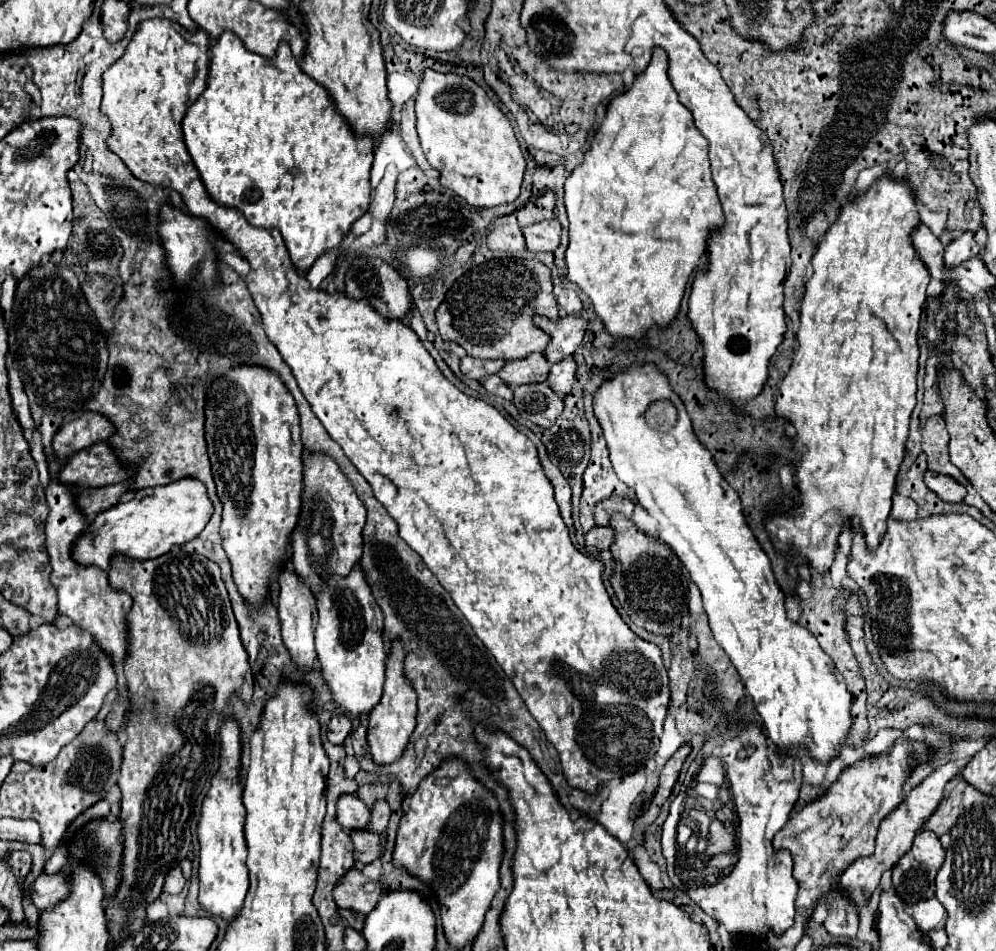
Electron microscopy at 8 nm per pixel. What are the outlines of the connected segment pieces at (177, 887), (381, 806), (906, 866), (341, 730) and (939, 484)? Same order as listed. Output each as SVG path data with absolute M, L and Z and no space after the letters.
M174 867L166 875L166 883L164 883L162 891L166 891L166 893L180 893L184 889L184 885L186 885L186 879L182 877L180 867Z
M386 797L378 799L374 803L372 811L374 811L374 827L370 827L370 831L372 833L382 833L386 829L386 825L388 825L388 819L390 819L390 805L388 805Z
M922 831L914 845L892 867L892 883L906 903L918 903L934 897L934 877L942 867L944 849L934 831Z
M336 715L330 719L330 725L328 725L328 741L334 743L334 745L342 745L344 739L350 735L352 731L352 723L346 715Z
M926 471L924 483L930 491L934 491L942 501L948 501L948 503L960 503L966 495L966 489L958 481L950 479L948 475Z

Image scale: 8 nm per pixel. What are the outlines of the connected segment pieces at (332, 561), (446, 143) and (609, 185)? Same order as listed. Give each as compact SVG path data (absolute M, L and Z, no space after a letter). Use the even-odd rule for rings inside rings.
M304 449L302 465L302 511L300 521L292 531L292 563L294 571L298 571L298 575L302 575L302 579L314 589L322 577L334 573L348 575L360 561L366 507L328 453L308 453L308 449Z
M426 69L416 97L416 129L428 163L440 171L440 183L452 189L462 199L466 199L468 205L498 207L518 199L524 169L526 169L524 153L520 149L520 143L516 139L516 133L508 117L486 95L486 91L480 85L476 85L470 77L460 77L454 73L444 75Z
M654 49L648 67L640 75L634 77L632 87L628 91L624 91L622 95L616 95L614 99L610 99L606 117L600 123L600 127L596 129L590 149L584 153L584 161L566 179L564 205L566 205L568 221L570 221L570 227L568 227L570 243L568 243L568 249L566 249L568 279L572 283L576 283L590 297L590 301L594 303L594 309L602 317L606 329L612 335L642 337L648 327L652 327L652 325L662 325L664 327L670 321L674 321L674 317L678 315L680 301L684 297L688 277L694 273L694 269L700 269L702 263L706 263L706 259L704 259L706 235L710 235L710 229L714 229L714 227L718 227L718 223L722 223L724 215L722 215L722 207L720 207L720 201L718 201L718 195L716 195L716 185L714 185L712 173L710 173L708 141L696 129L690 111L678 101L678 93L674 91L674 87L672 87L672 83L668 79L668 55L666 55L666 51Z

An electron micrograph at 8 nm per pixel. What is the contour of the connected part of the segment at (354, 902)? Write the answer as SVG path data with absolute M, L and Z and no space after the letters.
M358 869L348 871L346 879L338 883L338 887L334 889L334 899L338 907L358 911L362 915L368 915L376 907L380 897L382 897L380 881L368 879Z

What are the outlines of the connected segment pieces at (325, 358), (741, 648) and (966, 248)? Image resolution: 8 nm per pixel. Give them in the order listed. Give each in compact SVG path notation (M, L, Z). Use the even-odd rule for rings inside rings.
M148 19L142 21L136 35L132 37L130 45L126 47L126 53L118 59L118 63L114 63L106 73L104 73L104 99L102 99L102 113L106 113L110 117L110 125L112 125L112 135L108 139L108 147L112 153L116 153L124 165L130 169L130 173L144 181L150 183L152 187L162 187L168 189L172 187L182 201L186 203L188 211L194 217L206 219L210 223L210 227L214 227L214 231L218 235L222 235L222 239L226 239L228 243L234 245L234 249L240 251L242 259L248 261L250 271L242 277L246 281L246 287L254 299L256 309L260 311L262 317L262 327L268 335L268 339L276 345L276 349L280 351L280 355L284 357L284 361L288 363L288 367L292 369L296 383L300 387L300 391L304 393L306 401L310 403L314 415L320 419L320 423L324 425L324 429L328 431L328 435L344 449L346 457L354 463L354 467L364 475L364 479L370 483L374 497L386 507L386 511L394 517L394 521L400 527L400 537L424 559L426 567L436 575L436 579L442 583L442 587L450 593L452 601L456 603L456 607L462 611L462 615L468 619L470 627L474 629L476 637L488 647L488 651L494 655L496 663L506 671L506 675L510 677L510 681L514 683L514 687L518 689L518 693L522 695L528 711L534 715L534 719L540 723L540 727L544 729L546 737L550 739L550 743L556 747L562 767L564 767L564 775L568 779L568 785L574 789L580 789L584 793L594 795L602 785L606 785L612 779L620 779L628 773L634 773L638 767L642 767L650 755L656 753L658 749L658 735L662 733L662 721L664 715L668 711L668 701L670 701L670 689L668 689L668 673L664 669L662 663L662 655L660 649L654 643L648 643L644 639L640 639L618 615L618 611L614 609L604 581L602 581L602 561L592 559L590 555L580 553L568 535L568 529L560 517L558 505L554 503L554 491L542 471L542 465L538 461L538 453L534 443L520 433L516 427L512 427L498 409L494 409L492 405L474 399L466 393L462 393L460 389L456 389L438 369L438 365L434 363L432 355L424 349L422 341L418 339L418 335L410 329L408 323L400 321L400 319L384 319L378 311L374 311L374 307L370 307L370 303L366 299L348 299L344 293L326 293L322 289L312 289L310 283L306 281L306 275L302 271L298 271L294 267L294 263L290 261L288 249L284 245L284 239L280 235L278 229L262 229L262 227L254 227L246 221L246 217L234 209L234 207L224 207L218 205L216 201L210 199L200 173L196 169L196 165L192 163L192 157L188 155L188 149L184 142L184 135L182 135L182 119L186 115L186 109L202 95L202 91L206 89L206 79L208 79L208 69L210 69L210 53L208 53L208 35L204 31L198 33L188 33L184 27L180 27L174 21L168 19Z
M632 363L594 391L592 405L610 451L610 463L618 479L628 487L634 487L638 503L650 517L658 521L660 539L676 551L692 581L698 585L710 629L736 667L742 683L746 685L746 691L752 695L754 705L762 715L768 737L776 747L782 749L806 745L812 759L828 765L840 755L840 749L844 747L846 735L850 731L850 693L846 691L842 675L818 645L818 639L800 623L788 619L784 609L784 593L772 573L770 559L762 551L752 529L746 523L738 493L726 483L714 463L714 457L694 435L682 399L656 365ZM658 399L668 399L678 409L678 421L668 433L654 431L644 421L646 409Z
M964 231L964 233L958 233L950 243L948 247L944 249L944 261L946 265L958 265L974 255L980 253L980 245L978 241L974 239L974 233L970 231Z

